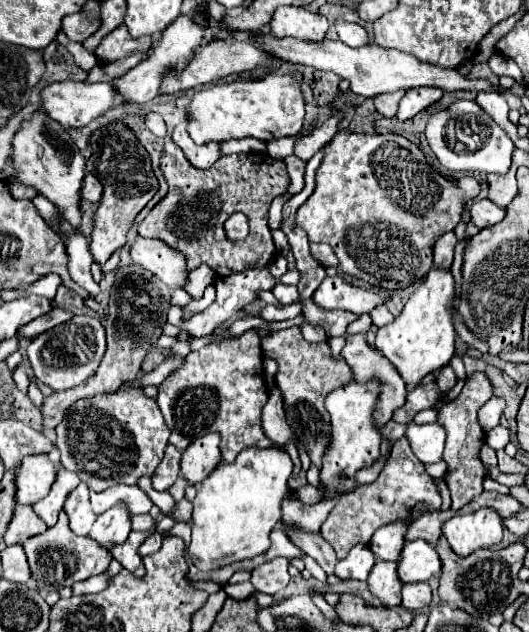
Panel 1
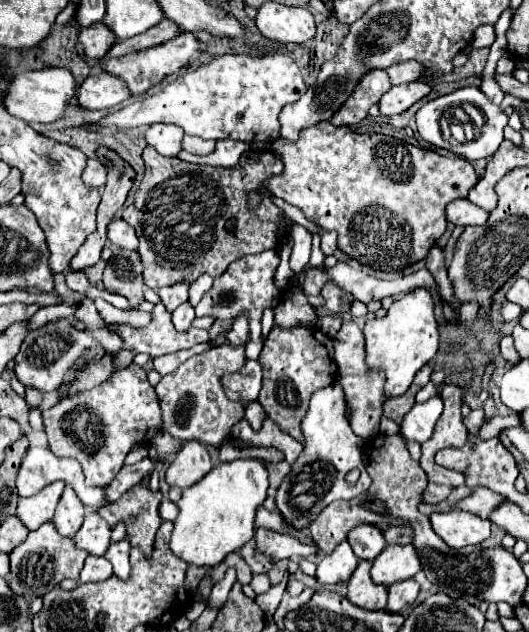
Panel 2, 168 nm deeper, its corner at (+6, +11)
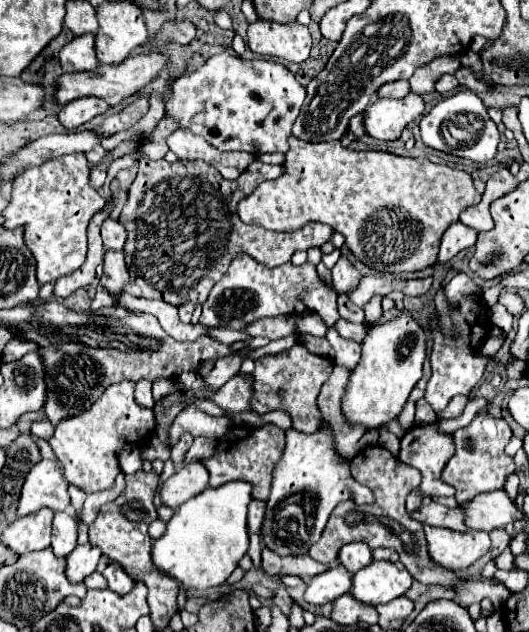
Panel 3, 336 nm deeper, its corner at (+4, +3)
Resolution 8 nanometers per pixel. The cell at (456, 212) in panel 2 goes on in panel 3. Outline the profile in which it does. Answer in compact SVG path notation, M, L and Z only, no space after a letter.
M459 222L451 224L451 228L447 228L447 232L443 234L437 262L439 264L449 262L461 250L471 248L475 244L475 240L477 240L477 232L471 232L471 228L467 228L465 224L459 224Z

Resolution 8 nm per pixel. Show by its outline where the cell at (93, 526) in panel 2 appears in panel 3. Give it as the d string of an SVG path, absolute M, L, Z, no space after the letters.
M91 544L77 546L77 548L67 556L67 568L65 568L67 580L69 580L71 584L83 582L89 574L95 572L99 558L101 558L99 548L91 546Z

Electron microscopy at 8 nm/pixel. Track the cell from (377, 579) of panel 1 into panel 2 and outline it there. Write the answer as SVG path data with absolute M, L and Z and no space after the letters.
M361 560L353 576L349 578L349 602L365 610L383 610L387 606L387 588L383 584L373 584L371 562Z

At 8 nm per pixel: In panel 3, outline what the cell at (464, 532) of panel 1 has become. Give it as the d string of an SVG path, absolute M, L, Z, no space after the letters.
M425 528L425 538L431 560L451 572L469 568L491 548L489 534L477 530L451 532L445 528Z

